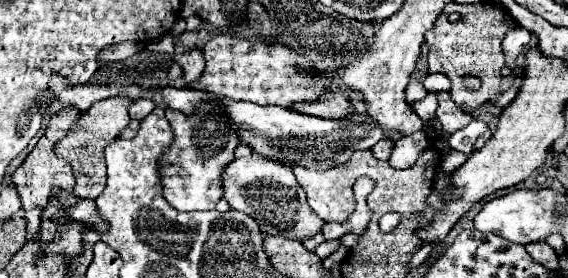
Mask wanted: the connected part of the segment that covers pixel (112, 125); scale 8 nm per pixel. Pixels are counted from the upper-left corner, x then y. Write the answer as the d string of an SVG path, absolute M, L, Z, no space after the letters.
M113 96L107 100L95 102L87 112L81 114L81 118L75 122L75 126L69 128L65 138L61 142L57 142L55 154L61 156L65 162L69 162L69 166L73 168L73 176L75 176L73 194L77 198L95 200L105 190L107 168L105 168L105 160L103 160L103 148L113 138L117 138L119 132L131 122L131 118L129 118L131 104L133 104L133 100L129 100L127 96Z

